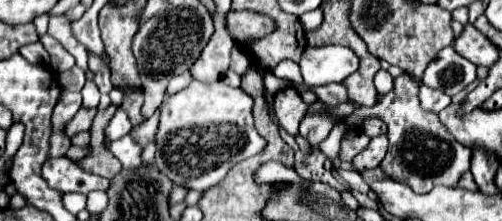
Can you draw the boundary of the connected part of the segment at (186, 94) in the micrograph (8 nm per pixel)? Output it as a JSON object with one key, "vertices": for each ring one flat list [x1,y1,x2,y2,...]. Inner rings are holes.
{"vertices":[[193,80,187,88,167,94,167,102,159,108,155,144,155,164,161,174,187,190,207,192,221,184,235,164,257,156,265,148,265,138,253,126,253,96,227,86,223,80,213,84]]}

